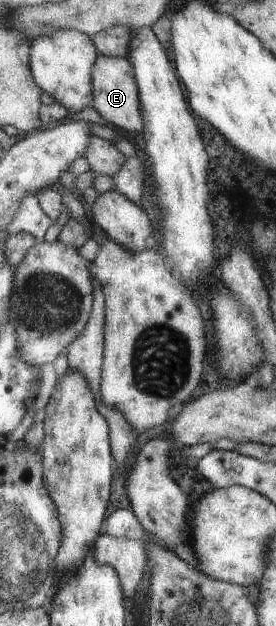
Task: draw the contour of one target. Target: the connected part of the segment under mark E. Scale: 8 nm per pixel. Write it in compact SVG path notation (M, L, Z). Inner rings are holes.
M98 55L92 70L92 103L95 112L106 123L126 133L141 133L144 123L141 117L140 91L137 89L133 65L126 58Z

